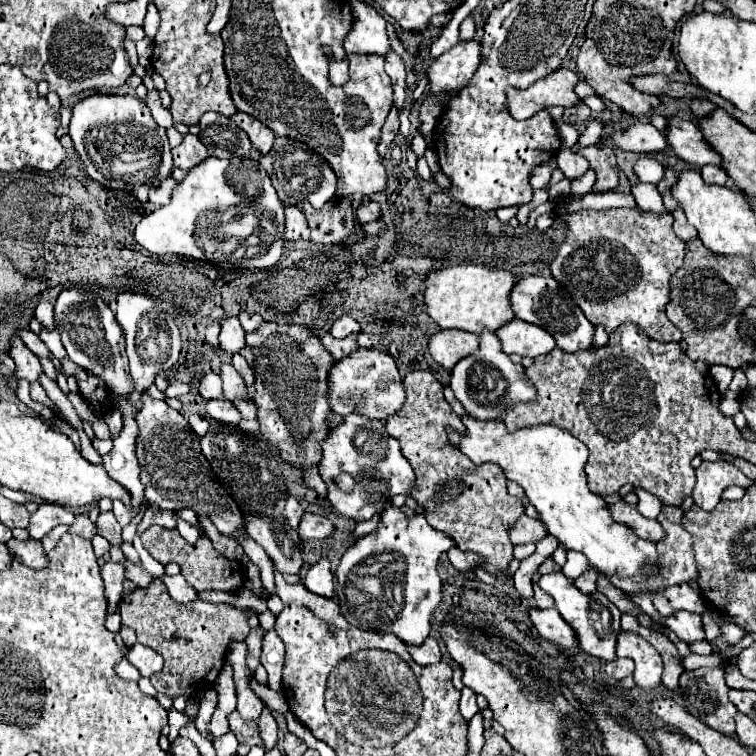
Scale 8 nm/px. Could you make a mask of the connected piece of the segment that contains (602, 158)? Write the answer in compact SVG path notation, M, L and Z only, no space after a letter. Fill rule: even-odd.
M588 145L578 149L580 155L586 155L590 167L596 169L596 191L610 191L618 183L618 167L616 155L612 149L604 145Z

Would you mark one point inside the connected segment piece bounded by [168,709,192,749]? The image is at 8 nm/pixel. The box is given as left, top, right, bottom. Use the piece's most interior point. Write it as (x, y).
(177, 719)

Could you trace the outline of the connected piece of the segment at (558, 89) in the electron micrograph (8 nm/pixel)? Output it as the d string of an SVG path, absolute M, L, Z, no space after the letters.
M560 67L558 71L550 73L548 77L532 83L528 89L508 89L508 107L514 119L528 119L536 115L538 111L562 105L562 107L574 107L582 103L582 99L574 93L574 87L580 83L580 75Z

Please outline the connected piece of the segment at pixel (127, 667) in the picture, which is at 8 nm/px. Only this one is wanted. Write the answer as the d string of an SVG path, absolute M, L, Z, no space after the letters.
M122 659L118 665L116 665L116 673L122 677L122 679L134 679L134 681L138 681L142 675L140 675L140 671L128 661L128 659Z

